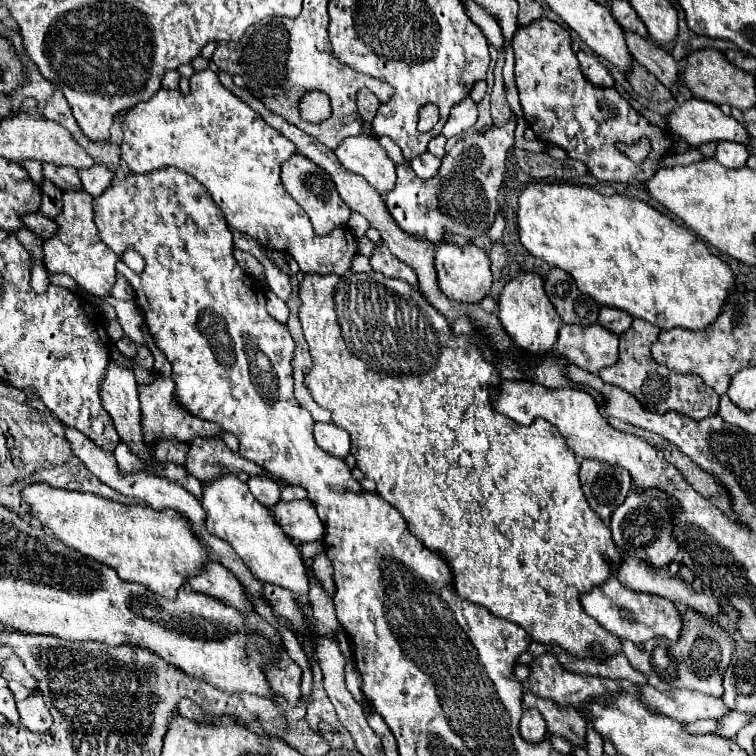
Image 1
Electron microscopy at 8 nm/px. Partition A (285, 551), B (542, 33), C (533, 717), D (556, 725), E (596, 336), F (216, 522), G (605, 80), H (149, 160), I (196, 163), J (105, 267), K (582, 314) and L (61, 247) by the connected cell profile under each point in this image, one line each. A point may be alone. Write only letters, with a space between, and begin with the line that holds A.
A F
B
C
D
E
G
H I
J L
K

